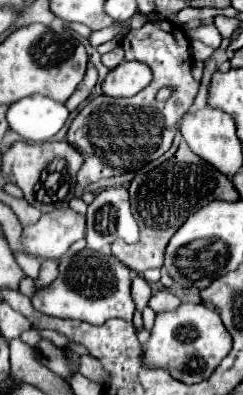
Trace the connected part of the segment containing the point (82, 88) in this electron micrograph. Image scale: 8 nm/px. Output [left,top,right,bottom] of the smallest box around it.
[66,64,98,110]

